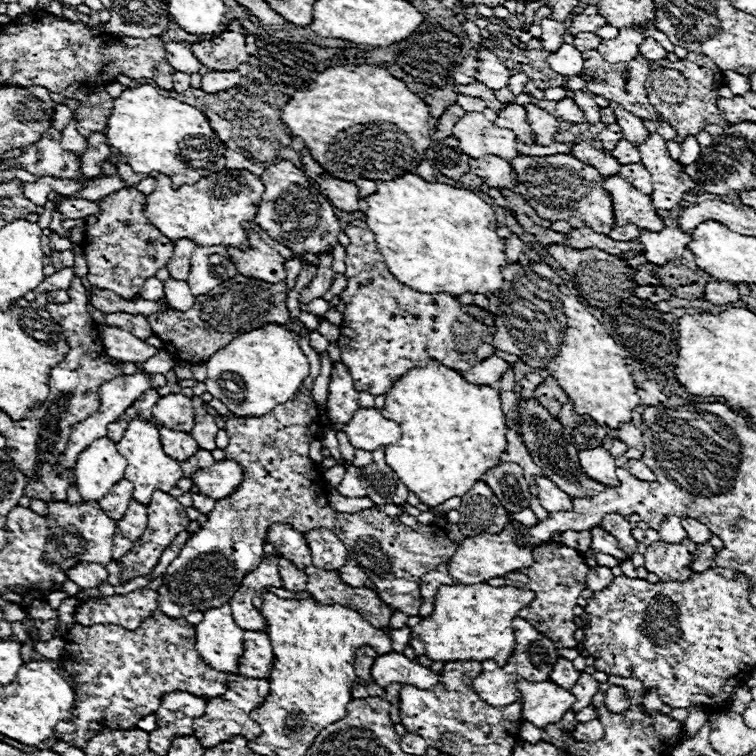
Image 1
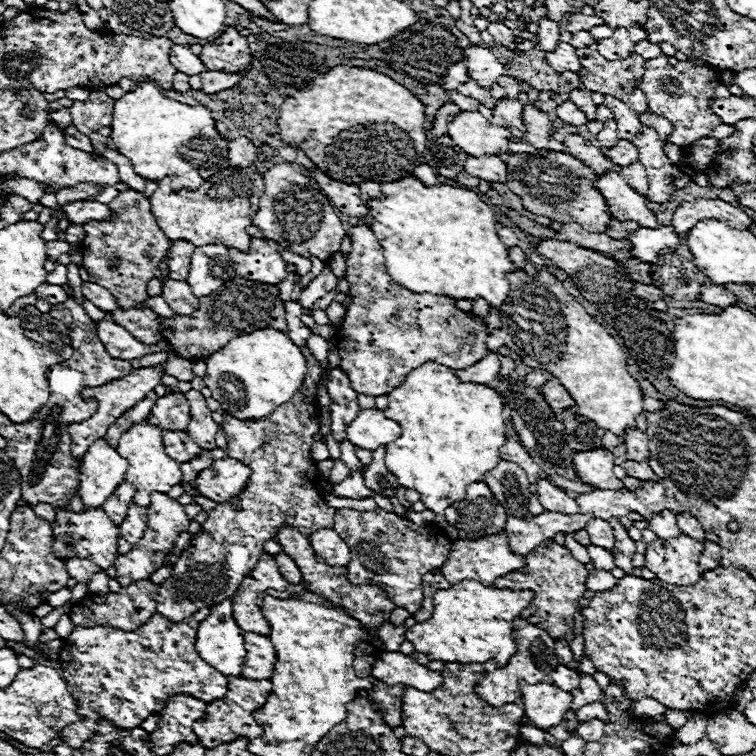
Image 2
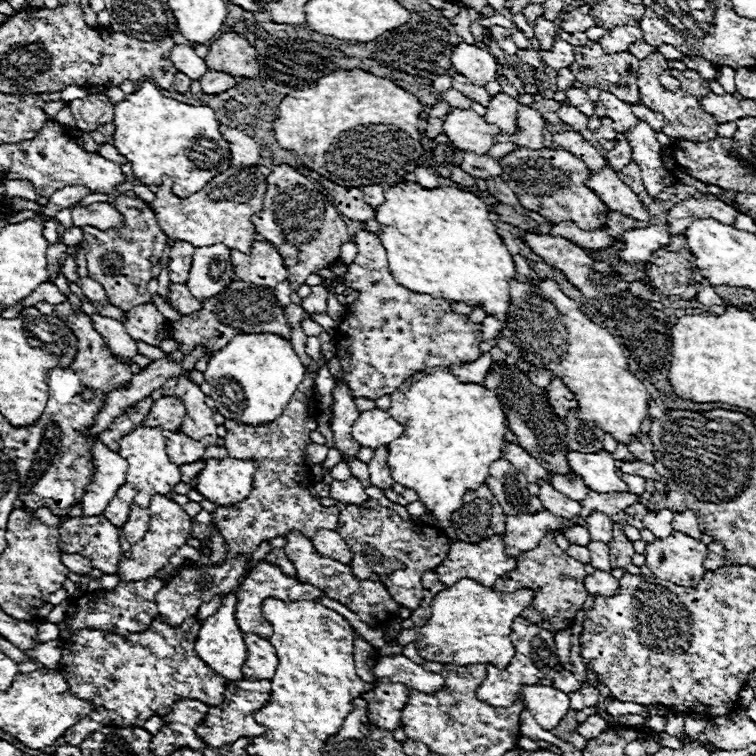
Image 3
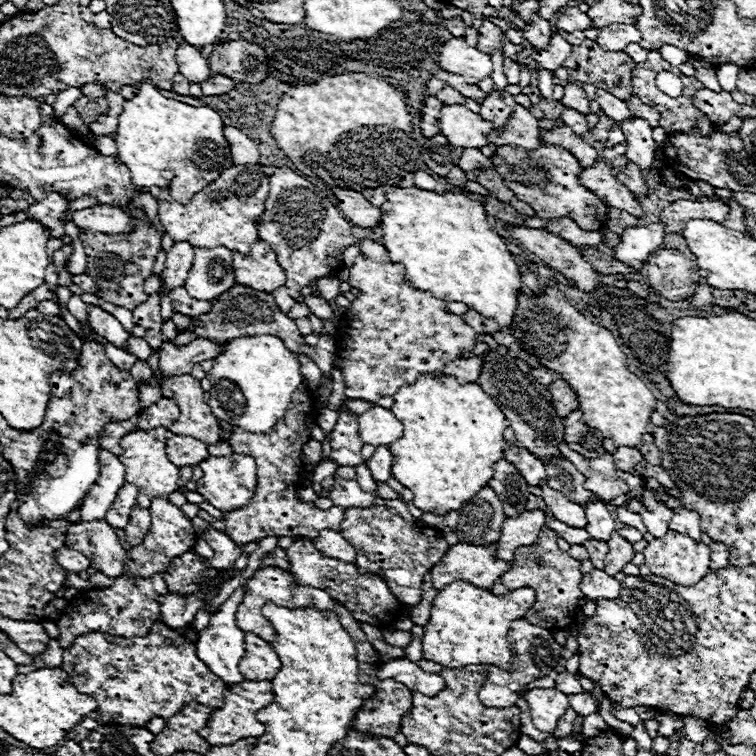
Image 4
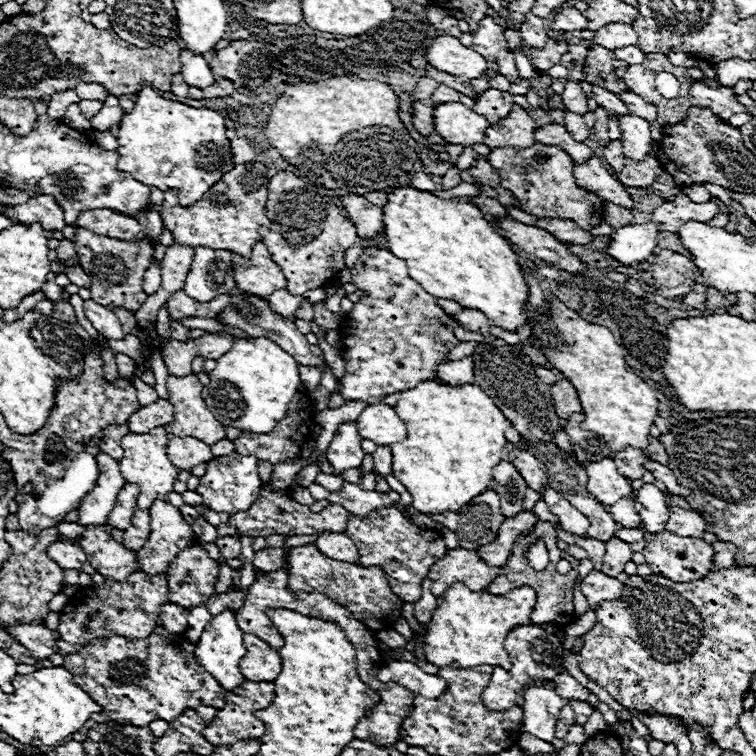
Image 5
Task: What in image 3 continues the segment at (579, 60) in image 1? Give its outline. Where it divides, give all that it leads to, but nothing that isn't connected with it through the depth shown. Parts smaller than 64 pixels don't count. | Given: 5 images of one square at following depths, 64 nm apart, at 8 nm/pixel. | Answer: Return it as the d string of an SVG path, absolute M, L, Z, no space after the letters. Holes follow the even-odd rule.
M556 38L556 44L552 46L552 50L540 52L540 60L546 62L554 70L570 68L574 64L574 50L572 50L572 46L568 42Z

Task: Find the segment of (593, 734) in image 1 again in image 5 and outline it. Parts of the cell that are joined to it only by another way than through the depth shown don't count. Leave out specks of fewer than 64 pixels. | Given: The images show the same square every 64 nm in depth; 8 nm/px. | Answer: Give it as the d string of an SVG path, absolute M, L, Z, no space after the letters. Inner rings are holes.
M594 710L592 712L592 716L586 720L586 724L584 724L584 732L588 734L588 736L594 736L594 734L598 734L598 732L604 732L606 730L606 722L604 722L604 718L602 718L602 714L598 712L598 710Z

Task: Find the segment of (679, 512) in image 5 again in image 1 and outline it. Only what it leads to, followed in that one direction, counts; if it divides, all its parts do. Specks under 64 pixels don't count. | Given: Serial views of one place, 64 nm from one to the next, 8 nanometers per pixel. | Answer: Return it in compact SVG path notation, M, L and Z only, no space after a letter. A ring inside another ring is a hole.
M684 518L684 520L682 520L682 524L684 524L684 530L688 532L688 538L690 538L692 542L696 542L696 544L708 542L708 540L710 540L710 536L712 536L712 532L710 532L702 522L698 522L698 520Z

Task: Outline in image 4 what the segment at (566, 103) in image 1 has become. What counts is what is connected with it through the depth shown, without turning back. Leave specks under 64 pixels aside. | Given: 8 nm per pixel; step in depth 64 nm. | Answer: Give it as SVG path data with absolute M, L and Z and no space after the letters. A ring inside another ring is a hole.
M564 108L562 114L560 114L560 118L562 118L562 122L564 122L566 126L570 126L578 136L582 136L584 132L588 132L588 122L586 122L586 116L584 116L584 114L580 114L580 112L572 110L572 108Z

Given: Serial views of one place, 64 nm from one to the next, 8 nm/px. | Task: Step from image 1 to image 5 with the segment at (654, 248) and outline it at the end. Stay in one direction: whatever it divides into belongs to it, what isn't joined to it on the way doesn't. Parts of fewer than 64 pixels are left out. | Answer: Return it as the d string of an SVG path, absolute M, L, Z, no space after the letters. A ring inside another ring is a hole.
M630 224L616 230L606 252L624 266L632 266L644 262L656 248L660 234L660 224Z

